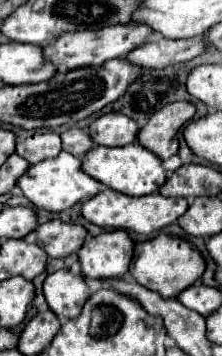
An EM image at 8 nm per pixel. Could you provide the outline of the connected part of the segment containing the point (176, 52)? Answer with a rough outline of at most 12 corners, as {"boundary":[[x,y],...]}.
{"boundary":[[149,39],[129,63],[161,69],[203,53],[205,39]]}

